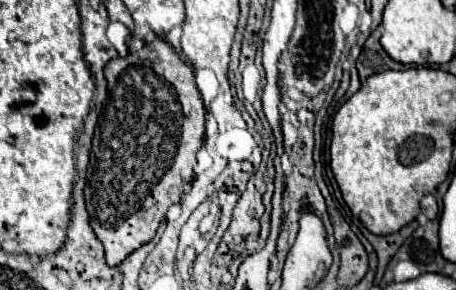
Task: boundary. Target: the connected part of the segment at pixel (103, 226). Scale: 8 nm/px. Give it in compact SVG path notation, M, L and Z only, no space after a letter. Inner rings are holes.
M156 37L136 53L112 59L106 65L104 75L108 79L108 101L100 113L92 139L84 195L90 225L106 249L106 263L118 265L134 249L154 237L168 207L182 199L184 177L194 173L196 153L202 147L206 111L194 81L194 69L178 57L164 37Z

